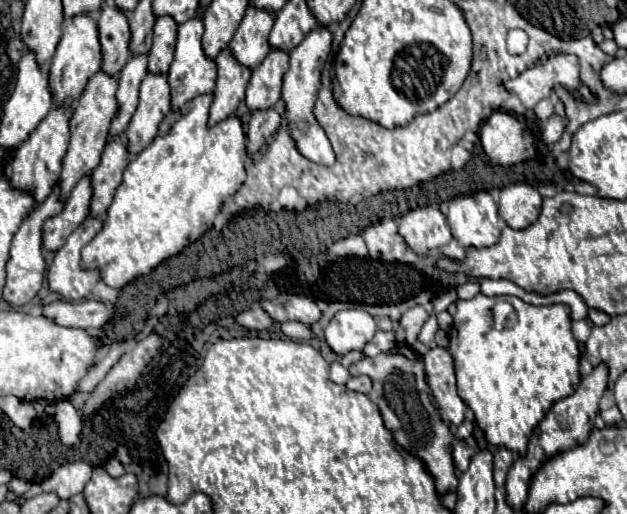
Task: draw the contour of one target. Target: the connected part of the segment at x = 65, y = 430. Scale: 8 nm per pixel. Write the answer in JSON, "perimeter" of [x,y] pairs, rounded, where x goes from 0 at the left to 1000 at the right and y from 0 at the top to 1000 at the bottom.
{"perimeter":[[[110,780],[91,784],[88,819],[94,831],[94,858],[104,874],[113,874],[126,866],[126,842],[129,842],[129,811],[126,800]]]}

